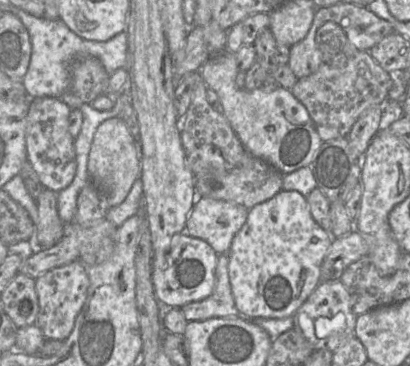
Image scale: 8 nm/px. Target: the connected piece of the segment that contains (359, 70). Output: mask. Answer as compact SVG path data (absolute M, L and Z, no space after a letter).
M326 22L317 30L315 42L322 54L321 65L315 73L297 79L291 92L305 106L320 139L322 142L326 142L346 137L358 117L365 110L377 105L383 106L388 100L392 78L391 74L384 71L372 58L369 51L356 49L347 39L343 29L334 22Z

